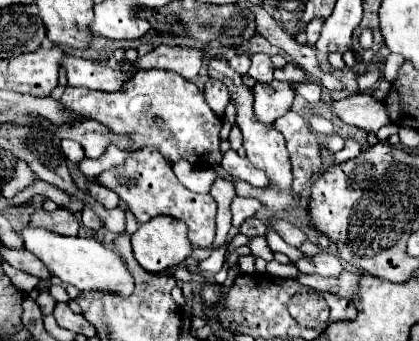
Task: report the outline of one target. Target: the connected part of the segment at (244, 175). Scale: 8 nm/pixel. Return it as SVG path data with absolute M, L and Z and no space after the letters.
M228 151L228 153L224 153L224 157L222 157L222 169L230 175L230 177L234 177L234 179L238 179L238 181L246 181L246 183L250 183L252 187L256 187L256 189L264 189L264 187L268 187L270 185L270 179L268 179L268 175L264 173L264 171L260 171L260 169L256 169L246 157L240 157L236 151Z

